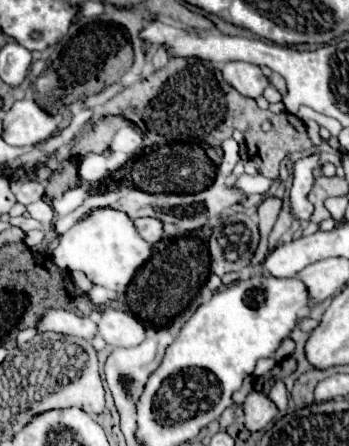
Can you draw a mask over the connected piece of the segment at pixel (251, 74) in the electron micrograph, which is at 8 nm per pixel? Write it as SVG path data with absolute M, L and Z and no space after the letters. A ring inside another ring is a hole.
M228 62L222 68L224 80L234 86L242 96L258 98L268 86L268 78L262 74L260 66L248 62Z

